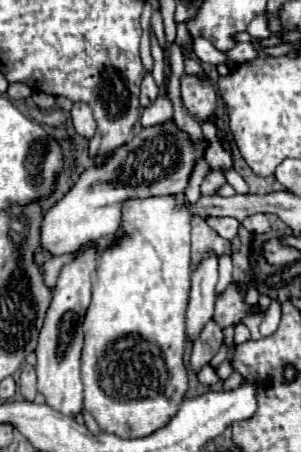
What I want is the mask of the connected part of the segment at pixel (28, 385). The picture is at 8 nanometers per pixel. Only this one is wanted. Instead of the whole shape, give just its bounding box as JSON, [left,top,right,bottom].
[19,364,37,400]

